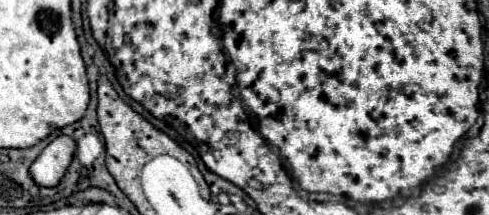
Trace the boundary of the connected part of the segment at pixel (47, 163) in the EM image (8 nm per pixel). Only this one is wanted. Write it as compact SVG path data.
M63 134L57 136L53 142L49 142L37 156L37 160L29 166L29 174L35 180L35 184L43 188L57 186L73 160L75 148L77 146L73 138Z

